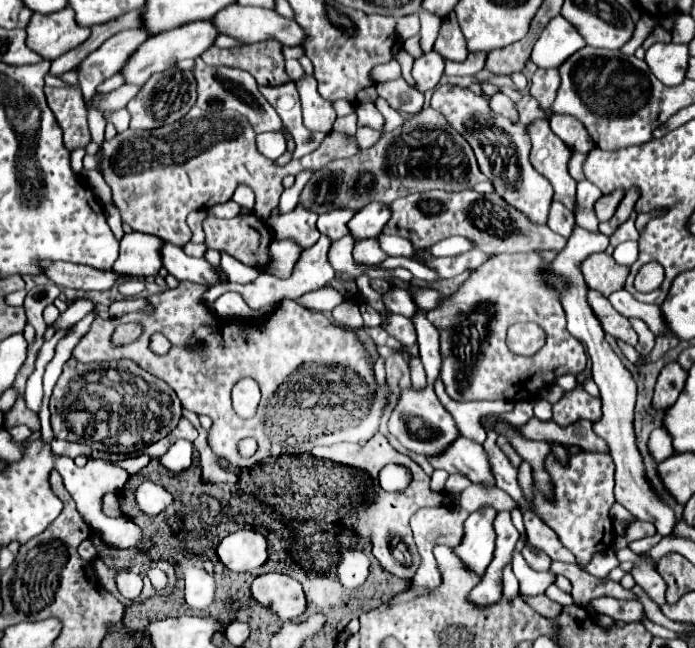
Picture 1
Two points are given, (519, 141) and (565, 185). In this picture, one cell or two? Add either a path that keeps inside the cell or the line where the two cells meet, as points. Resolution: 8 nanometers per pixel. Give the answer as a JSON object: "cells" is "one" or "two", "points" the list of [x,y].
{"cells":"two","points":[[526,124],[526,131],[531,141],[529,156],[531,164],[541,176],[547,178],[551,183],[554,190],[554,200]]}

